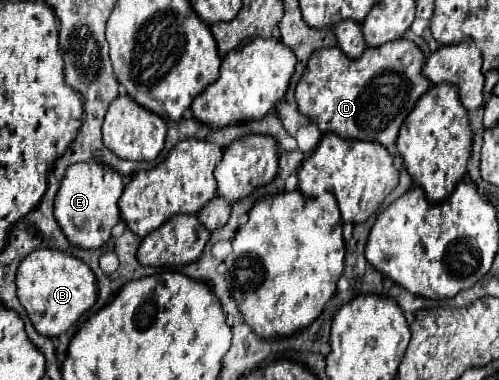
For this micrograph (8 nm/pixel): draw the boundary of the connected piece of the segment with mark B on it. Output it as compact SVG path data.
M39 248L31 252L17 270L17 294L35 330L53 338L67 332L95 304L95 274L83 260L71 254L53 248Z

